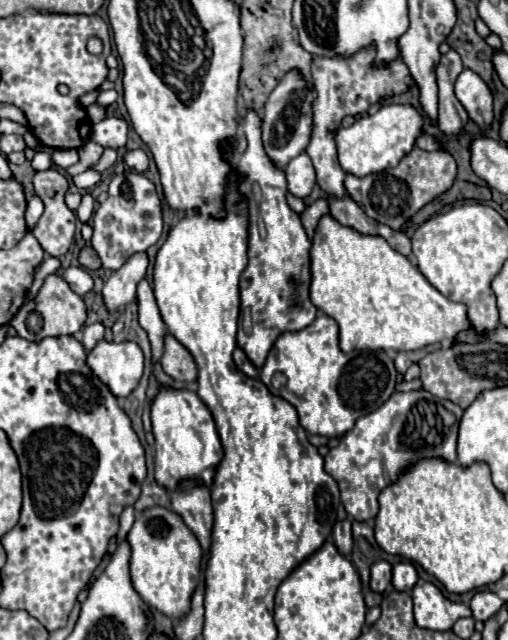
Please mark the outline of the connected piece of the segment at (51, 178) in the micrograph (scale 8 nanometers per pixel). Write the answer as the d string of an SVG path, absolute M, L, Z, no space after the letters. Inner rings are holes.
M58 168L40 170L34 174L34 190L36 190L36 196L40 196L44 202L44 214L40 216L32 234L36 236L36 240L40 242L40 246L46 254L62 256L68 252L68 248L74 240L74 230L76 230L76 214L64 202L64 196L68 192L68 178Z

